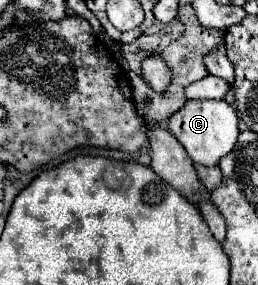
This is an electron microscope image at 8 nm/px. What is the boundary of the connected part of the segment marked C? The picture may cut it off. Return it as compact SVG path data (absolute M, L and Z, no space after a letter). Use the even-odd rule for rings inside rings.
M189 100L169 118L169 132L181 142L195 164L215 166L219 158L233 150L239 136L239 118L233 106L219 100Z

